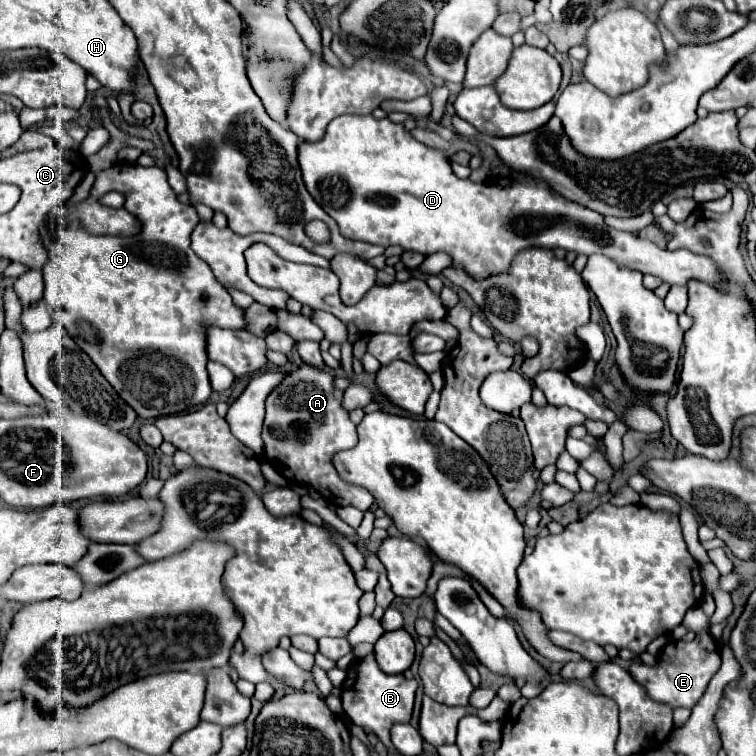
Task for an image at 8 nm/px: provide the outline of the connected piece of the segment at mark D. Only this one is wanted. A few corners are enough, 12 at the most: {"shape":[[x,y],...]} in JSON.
{"shape":[[373,115],[297,145],[343,237],[445,251],[473,279],[521,249],[609,255],[723,293],[667,251],[529,183],[471,183]]}

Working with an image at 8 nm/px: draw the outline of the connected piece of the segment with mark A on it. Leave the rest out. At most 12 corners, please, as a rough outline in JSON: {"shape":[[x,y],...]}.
{"shape":[[311,365],[285,371],[265,401],[267,461],[329,505],[367,511],[331,455],[355,425]]}

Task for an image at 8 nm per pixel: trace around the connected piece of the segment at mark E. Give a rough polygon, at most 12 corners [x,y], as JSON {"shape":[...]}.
{"shape":[[709,631],[629,673],[649,697],[693,707],[721,665]]}

